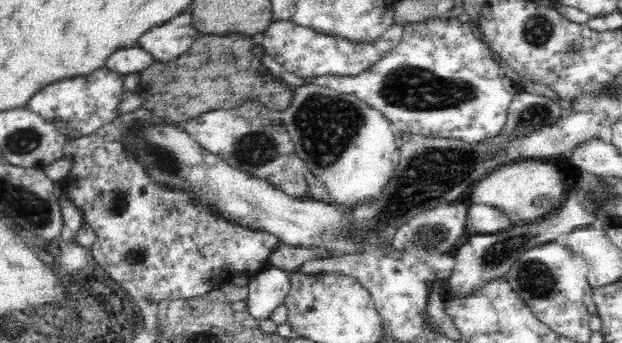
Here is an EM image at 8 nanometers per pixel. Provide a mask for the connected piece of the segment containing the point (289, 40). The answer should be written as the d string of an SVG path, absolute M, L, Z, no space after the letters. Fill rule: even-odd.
M275 21L264 33L262 45L269 57L281 64L285 72L292 72L301 78L356 77L368 71L376 61L397 46L402 39L403 31L403 24L394 22L373 41L356 41L335 33L319 33L293 21Z

